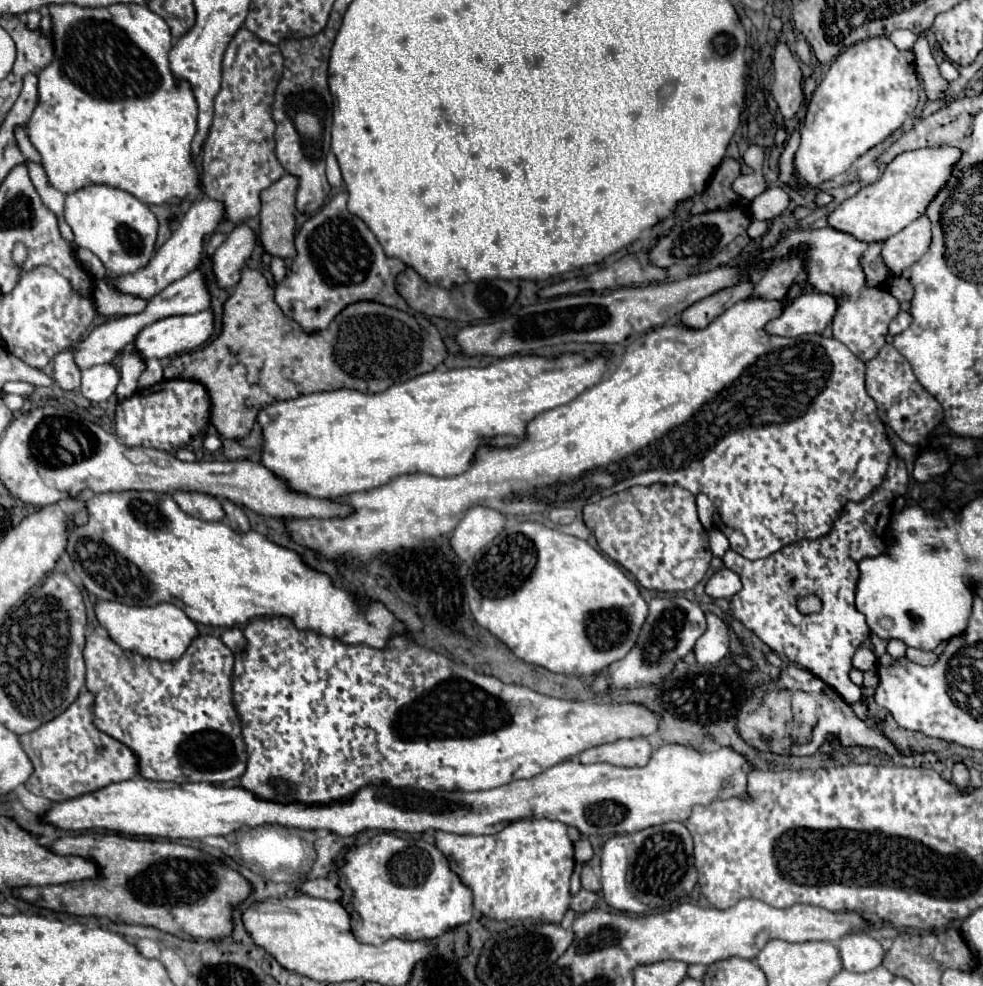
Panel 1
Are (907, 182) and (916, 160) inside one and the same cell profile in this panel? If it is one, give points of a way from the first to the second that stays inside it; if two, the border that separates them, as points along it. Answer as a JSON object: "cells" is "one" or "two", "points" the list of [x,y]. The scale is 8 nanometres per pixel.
{"cells":"one","points":[[912,171]]}

